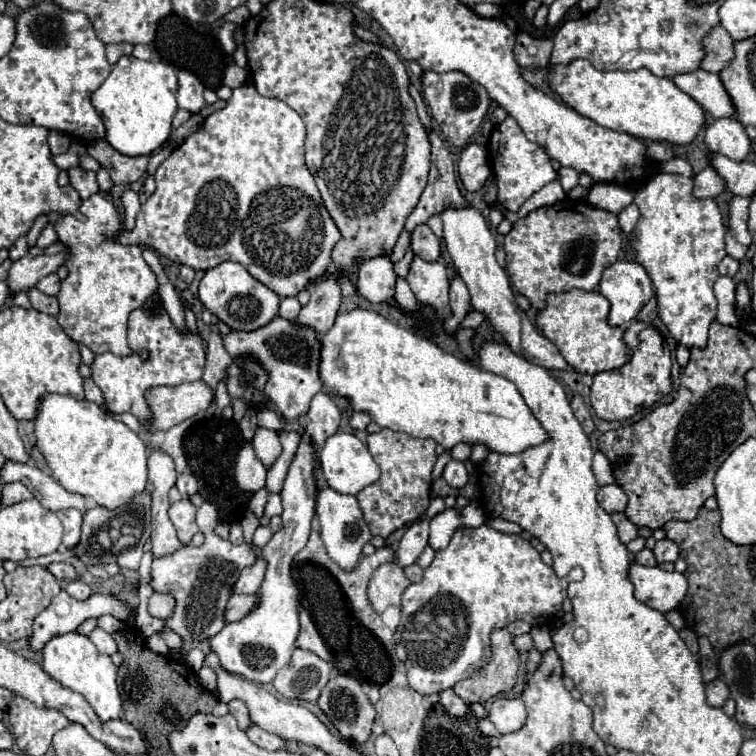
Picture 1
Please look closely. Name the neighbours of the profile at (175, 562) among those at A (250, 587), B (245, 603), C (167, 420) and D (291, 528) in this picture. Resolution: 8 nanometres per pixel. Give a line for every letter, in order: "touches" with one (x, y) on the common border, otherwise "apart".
A: touches (239, 574)
B: touches (225, 608)
C: apart
D: touches (218, 630)

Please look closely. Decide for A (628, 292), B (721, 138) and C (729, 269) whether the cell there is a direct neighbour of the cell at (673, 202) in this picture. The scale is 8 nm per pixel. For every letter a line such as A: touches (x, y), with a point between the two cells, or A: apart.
A: touches (647, 274)
B: apart
C: touches (719, 262)

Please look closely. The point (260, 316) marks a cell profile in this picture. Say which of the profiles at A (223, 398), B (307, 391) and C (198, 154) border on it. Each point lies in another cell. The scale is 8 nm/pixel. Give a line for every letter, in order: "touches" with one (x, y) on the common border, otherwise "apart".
A: apart
B: touches (258, 328)
C: touches (247, 272)

